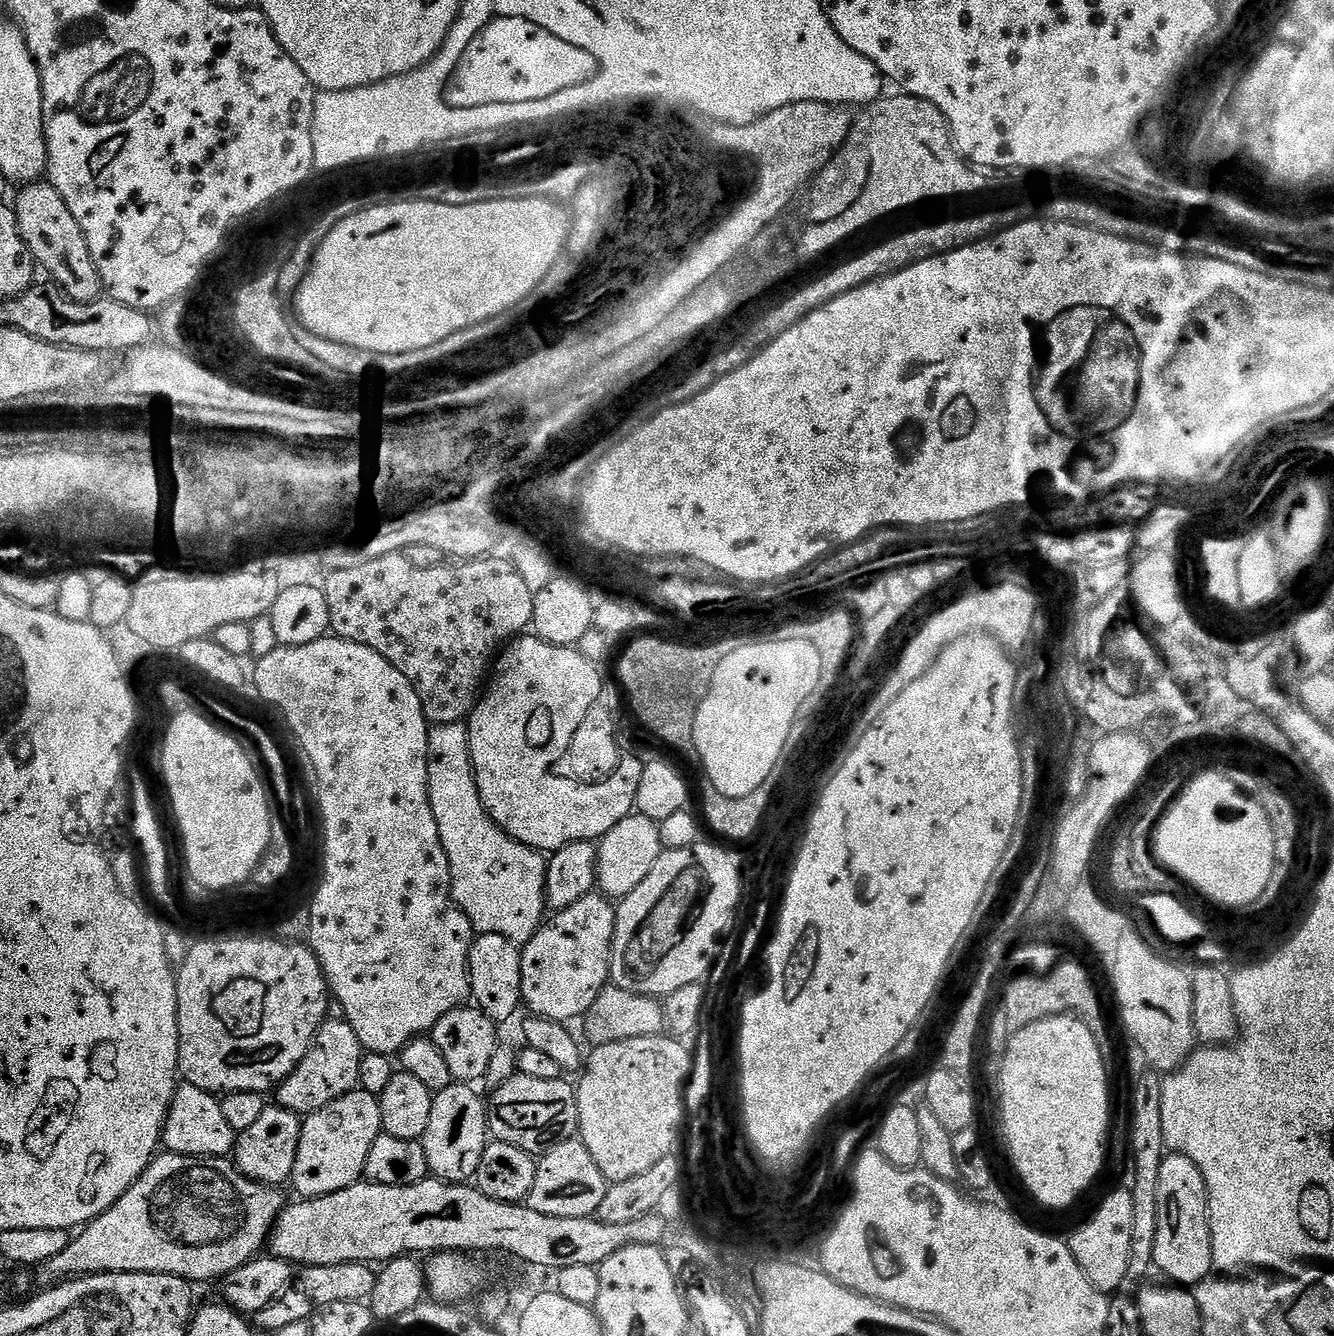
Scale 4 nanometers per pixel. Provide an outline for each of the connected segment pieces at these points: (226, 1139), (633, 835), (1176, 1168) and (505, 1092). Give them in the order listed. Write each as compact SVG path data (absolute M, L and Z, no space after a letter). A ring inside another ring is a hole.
M184 1082L174 1094L174 1102L168 1110L168 1121L164 1124L162 1144L167 1151L176 1152L179 1156L202 1156L205 1158L224 1158L236 1147L237 1133L232 1131L230 1122L222 1115L220 1100L213 1093L198 1090L198 1086Z
M629 814L599 841L596 850L599 891L609 898L629 896L642 883L642 878L654 870L654 862L658 862L661 851L659 823L639 814Z
M1179 1154L1165 1155L1162 1166L1158 1170L1158 1234L1154 1234L1153 1265L1157 1269L1160 1267L1160 1272L1164 1275L1161 1277L1167 1278L1173 1285L1195 1286L1213 1275L1213 1258L1208 1191L1206 1180L1202 1178L1202 1170L1198 1170L1198 1166L1190 1162L1190 1158Z
M514 1075L486 1100L488 1130L497 1141L512 1143L522 1151L543 1154L577 1135L578 1102L575 1087L561 1078L545 1082L542 1078Z

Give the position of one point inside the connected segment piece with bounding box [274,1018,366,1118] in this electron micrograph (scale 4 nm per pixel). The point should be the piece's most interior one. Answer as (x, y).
(331, 1069)

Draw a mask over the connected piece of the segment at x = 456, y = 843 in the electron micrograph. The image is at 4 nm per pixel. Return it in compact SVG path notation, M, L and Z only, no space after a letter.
M437 724L428 734L428 793L438 834L452 867L452 896L476 934L502 934L517 946L527 944L545 923L545 857L511 840L488 817L472 775L468 725Z

